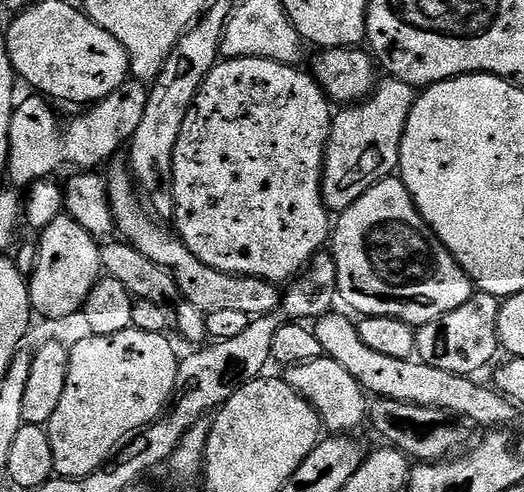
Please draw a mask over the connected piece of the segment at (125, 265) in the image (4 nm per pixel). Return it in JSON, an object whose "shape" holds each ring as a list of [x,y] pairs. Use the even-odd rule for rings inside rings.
{"shape":[[[116,238],[108,243],[100,250],[100,267],[103,275],[122,282],[122,286],[126,286],[128,293],[136,300],[154,302],[154,306],[166,310],[175,331],[180,331],[192,346],[203,345],[209,339],[208,317],[205,312],[198,310],[198,306],[194,306],[194,302],[184,297],[178,282],[174,282],[174,276],[162,266],[158,266],[158,262],[150,262],[146,254],[142,254],[134,245],[123,239]]]}

